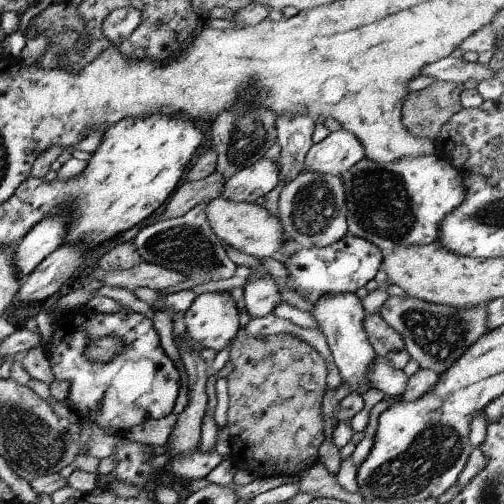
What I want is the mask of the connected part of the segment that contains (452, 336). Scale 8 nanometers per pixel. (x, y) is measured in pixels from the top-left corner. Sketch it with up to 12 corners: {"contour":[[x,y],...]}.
{"contour":[[405,295],[378,312],[419,368],[440,375],[487,332],[461,311]]}

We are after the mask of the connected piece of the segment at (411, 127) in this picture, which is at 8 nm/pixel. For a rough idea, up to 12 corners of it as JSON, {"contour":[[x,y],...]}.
{"contour":[[435,81],[410,92],[403,128],[433,140],[461,110],[462,83]]}

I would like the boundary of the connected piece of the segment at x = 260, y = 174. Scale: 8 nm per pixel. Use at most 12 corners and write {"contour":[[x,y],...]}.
{"contour":[[261,157],[222,186],[221,196],[253,203],[278,184],[278,164]]}

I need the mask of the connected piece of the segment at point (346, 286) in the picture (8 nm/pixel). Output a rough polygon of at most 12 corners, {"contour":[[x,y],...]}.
{"contour":[[345,234],[284,261],[286,284],[314,299],[355,293],[383,254]]}

